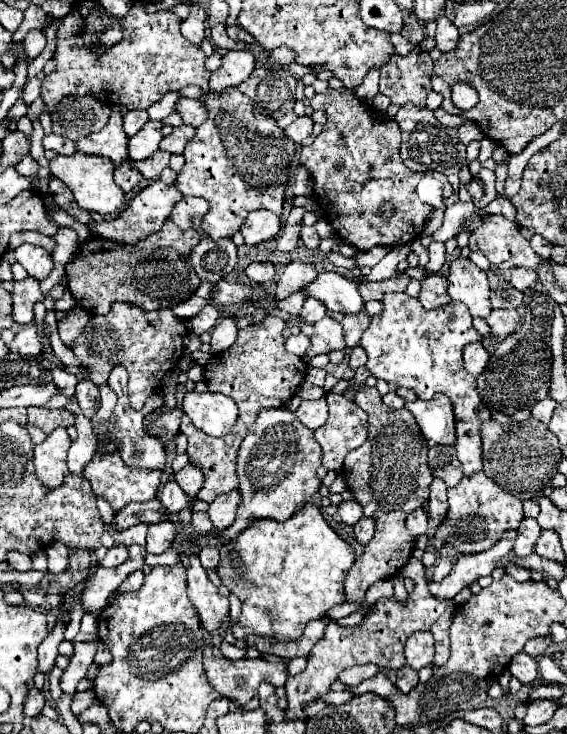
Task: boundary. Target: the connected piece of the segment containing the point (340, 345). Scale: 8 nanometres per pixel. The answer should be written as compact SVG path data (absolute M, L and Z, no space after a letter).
M331 318L331 322L317 322L313 326L299 320L301 330L311 338L311 348L305 352L303 362L309 364L313 356L329 354L333 350L347 350L345 338L343 338L343 326Z

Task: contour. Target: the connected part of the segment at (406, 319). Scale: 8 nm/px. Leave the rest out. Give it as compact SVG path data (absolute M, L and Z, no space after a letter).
M385 294L381 304L381 314L371 318L371 324L361 338L361 346L369 356L365 366L375 378L409 388L421 400L431 400L435 392L449 396L455 410L455 450L459 462L463 464L463 472L469 476L483 470L479 428L491 418L491 412L481 402L477 380L463 368L463 346L481 338L481 334L471 324L467 306L461 302L451 302L437 310L425 310L417 298L407 294Z

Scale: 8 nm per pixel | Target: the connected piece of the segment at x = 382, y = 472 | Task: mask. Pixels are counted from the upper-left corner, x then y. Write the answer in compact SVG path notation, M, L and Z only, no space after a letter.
M377 388L359 390L355 394L355 402L369 414L369 436L363 446L359 446L357 450L347 454L345 464L343 464L343 476L345 476L349 490L353 492L353 498L363 506L363 516L369 516L375 520L375 536L371 538L371 542L365 546L363 554L353 562L353 568L345 576L345 600L347 602L363 602L365 592L371 584L395 576L401 570L401 566L407 564L407 560L411 558L411 550L415 548L415 538L405 528L405 520L407 520L409 512L413 512L415 508L421 508L427 502L429 486L433 482L433 472L427 464L429 446L427 446L421 430L417 428L413 414L409 414L407 408L401 408L401 410L385 408Z

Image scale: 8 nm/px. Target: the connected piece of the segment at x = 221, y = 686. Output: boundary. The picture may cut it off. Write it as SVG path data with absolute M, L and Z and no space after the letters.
M211 646L203 648L203 668L205 674L209 678L209 682L221 692L221 696L229 698L229 700L237 700L239 704L249 702L255 694L261 682L269 682L273 686L283 686L287 680L287 662L265 662L265 660L229 660L225 656L221 656L219 652L215 652Z

